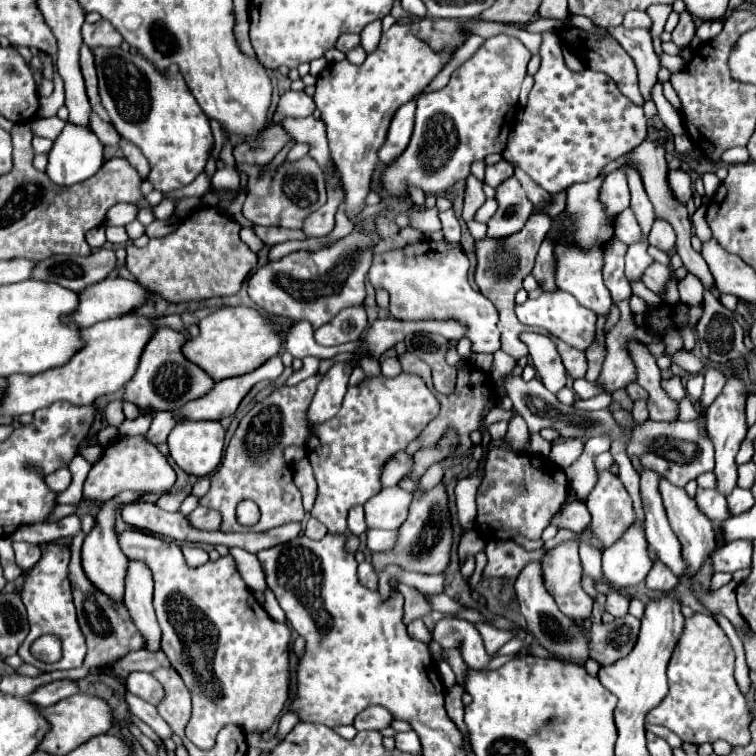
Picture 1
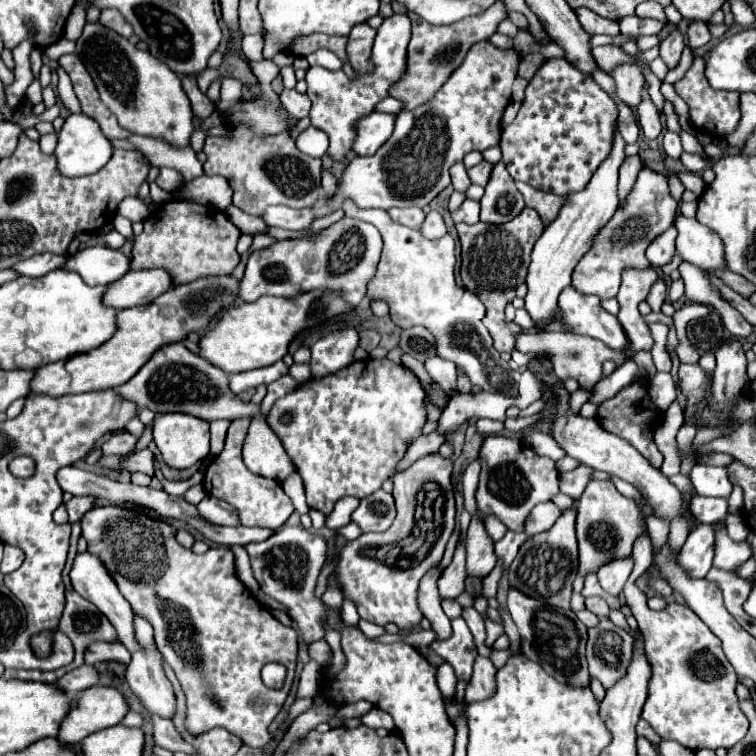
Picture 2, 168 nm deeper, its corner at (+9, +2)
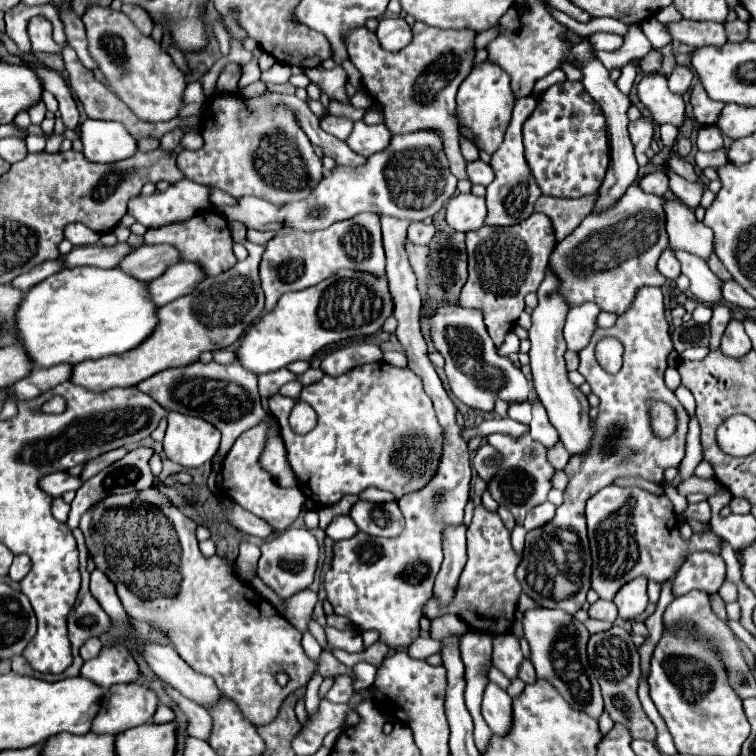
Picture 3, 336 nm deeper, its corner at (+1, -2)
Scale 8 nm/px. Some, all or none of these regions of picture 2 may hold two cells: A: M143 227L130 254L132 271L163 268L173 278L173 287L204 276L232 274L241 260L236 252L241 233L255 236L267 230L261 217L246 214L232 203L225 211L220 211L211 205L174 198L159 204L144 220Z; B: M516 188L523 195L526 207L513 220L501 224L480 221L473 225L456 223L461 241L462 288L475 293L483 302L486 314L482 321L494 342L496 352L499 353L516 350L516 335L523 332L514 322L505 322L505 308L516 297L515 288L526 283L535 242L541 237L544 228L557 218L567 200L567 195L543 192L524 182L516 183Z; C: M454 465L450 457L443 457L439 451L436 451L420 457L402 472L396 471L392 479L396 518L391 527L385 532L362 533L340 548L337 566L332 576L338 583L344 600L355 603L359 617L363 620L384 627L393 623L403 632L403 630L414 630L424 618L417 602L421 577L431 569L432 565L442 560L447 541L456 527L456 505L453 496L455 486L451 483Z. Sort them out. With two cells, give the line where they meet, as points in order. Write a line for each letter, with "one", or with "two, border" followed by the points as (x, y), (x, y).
A: two, border (223, 213), (231, 222), (242, 232)
B: two, border (526, 207), (531, 207), (546, 226)
C: one

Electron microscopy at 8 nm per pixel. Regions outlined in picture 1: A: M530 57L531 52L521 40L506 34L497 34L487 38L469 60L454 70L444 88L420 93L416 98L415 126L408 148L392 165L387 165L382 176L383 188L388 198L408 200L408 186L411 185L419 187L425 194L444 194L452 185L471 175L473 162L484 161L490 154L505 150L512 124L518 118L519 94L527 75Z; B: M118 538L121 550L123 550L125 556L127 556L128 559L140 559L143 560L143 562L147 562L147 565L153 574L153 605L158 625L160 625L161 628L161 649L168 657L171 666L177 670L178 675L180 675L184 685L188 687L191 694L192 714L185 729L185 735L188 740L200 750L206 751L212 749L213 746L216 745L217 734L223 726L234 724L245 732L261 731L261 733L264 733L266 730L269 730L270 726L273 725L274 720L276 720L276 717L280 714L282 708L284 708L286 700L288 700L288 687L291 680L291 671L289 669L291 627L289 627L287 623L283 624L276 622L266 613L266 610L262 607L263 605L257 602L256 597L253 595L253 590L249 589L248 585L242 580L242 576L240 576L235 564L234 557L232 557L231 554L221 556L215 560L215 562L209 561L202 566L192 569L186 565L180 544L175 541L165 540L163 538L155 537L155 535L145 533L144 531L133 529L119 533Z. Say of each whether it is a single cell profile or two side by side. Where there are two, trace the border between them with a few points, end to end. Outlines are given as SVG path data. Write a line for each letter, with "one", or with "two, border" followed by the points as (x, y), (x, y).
A: one
B: one

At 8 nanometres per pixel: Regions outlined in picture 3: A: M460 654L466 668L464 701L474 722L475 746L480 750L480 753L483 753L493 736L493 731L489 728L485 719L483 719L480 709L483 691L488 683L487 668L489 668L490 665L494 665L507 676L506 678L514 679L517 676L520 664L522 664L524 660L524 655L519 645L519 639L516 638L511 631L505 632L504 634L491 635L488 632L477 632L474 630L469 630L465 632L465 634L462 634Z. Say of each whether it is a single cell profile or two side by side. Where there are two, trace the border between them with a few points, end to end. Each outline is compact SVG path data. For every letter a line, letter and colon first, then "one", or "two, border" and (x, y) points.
A: two, border (492, 635), (491, 650), (492, 664)

